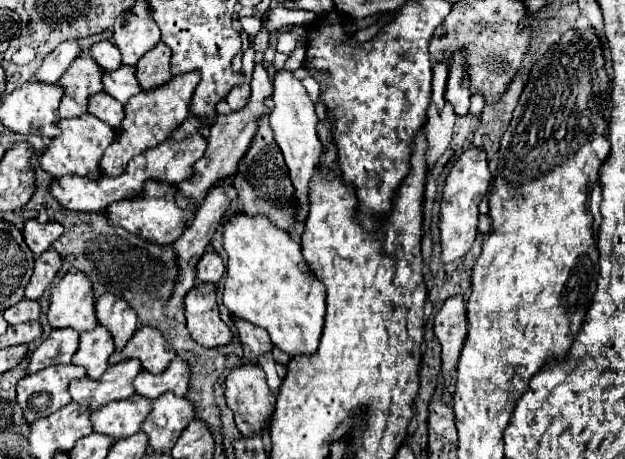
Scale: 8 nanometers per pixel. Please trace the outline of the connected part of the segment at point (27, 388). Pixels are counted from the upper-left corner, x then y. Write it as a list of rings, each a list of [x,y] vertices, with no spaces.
[[[54,365],[20,379],[16,385],[16,399],[20,401],[26,423],[34,423],[68,405],[72,401],[68,383],[72,379],[82,379],[84,375],[82,367]]]

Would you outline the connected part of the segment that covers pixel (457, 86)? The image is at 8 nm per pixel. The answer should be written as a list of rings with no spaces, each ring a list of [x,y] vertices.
[[[454,55],[454,61],[450,63],[450,75],[444,99],[454,107],[456,115],[468,115],[470,93],[466,91],[466,77],[462,75],[462,55]]]

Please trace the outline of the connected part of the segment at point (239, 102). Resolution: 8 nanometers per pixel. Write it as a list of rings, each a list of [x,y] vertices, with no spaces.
[[[242,83],[242,85],[232,87],[232,91],[226,97],[226,103],[230,105],[232,111],[238,111],[238,109],[242,109],[248,103],[248,97],[250,97],[250,85]]]

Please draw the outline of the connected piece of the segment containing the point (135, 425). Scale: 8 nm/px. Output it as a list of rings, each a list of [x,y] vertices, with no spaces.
[[[134,395],[130,399],[114,401],[106,407],[100,407],[90,415],[90,421],[96,433],[120,441],[140,431],[142,419],[146,419],[150,407],[152,403],[146,403],[146,399],[142,399],[140,395]]]

